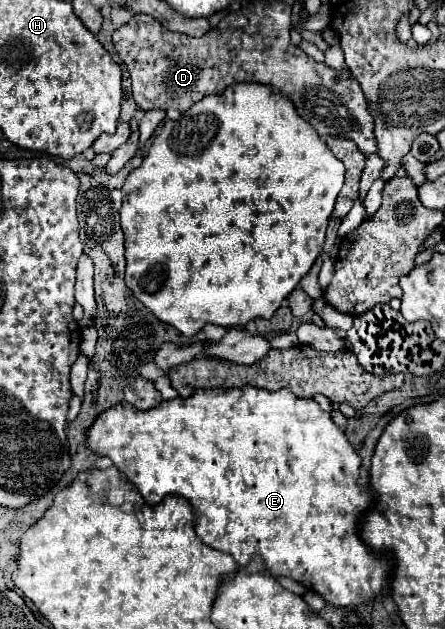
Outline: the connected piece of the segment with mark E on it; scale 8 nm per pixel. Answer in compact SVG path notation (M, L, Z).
M246 385L244 389L196 389L196 393L192 393L190 397L182 399L170 399L170 401L162 401L160 405L156 405L154 409L136 409L134 405L128 403L120 403L120 405L112 405L110 409L102 411L94 423L88 427L86 431L86 447L100 457L110 457L112 463L122 469L122 473L130 479L130 483L140 491L140 495L144 497L144 501L148 505L156 505L160 503L166 495L180 495L186 497L194 509L196 509L196 533L198 537L224 553L230 553L234 557L234 561L240 567L246 567L254 557L262 557L264 567L270 571L270 575L280 577L286 575L298 583L302 583L304 587L308 587L310 591L316 591L324 597L326 603L336 605L336 607L346 607L346 605L354 605L354 603L364 603L374 599L376 595L382 593L384 583L388 583L388 575L392 569L392 559L386 555L378 555L372 553L358 537L358 519L360 515L372 505L372 493L368 487L358 487L358 471L360 471L360 457L356 455L356 451L352 449L352 445L348 443L344 431L340 431L332 419L330 413L322 411L318 407L316 401L312 399L302 399L296 397L290 389L280 389L276 393L266 391L266 389L258 389L252 385Z

